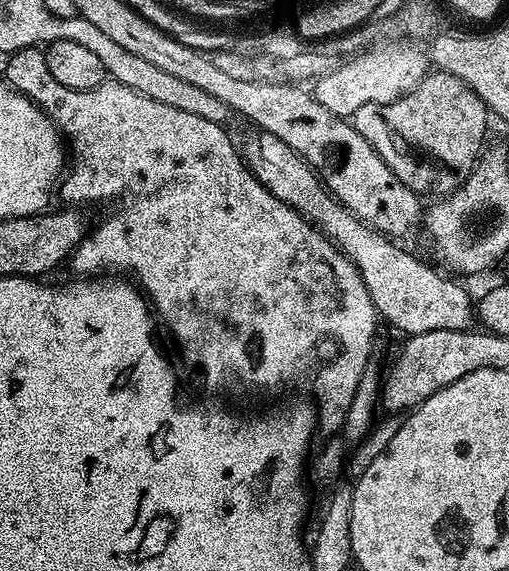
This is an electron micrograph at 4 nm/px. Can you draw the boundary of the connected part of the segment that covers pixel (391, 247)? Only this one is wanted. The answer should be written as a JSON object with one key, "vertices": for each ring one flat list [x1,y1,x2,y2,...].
{"vertices":[[259,130,247,142,247,159,245,165,260,184,277,200,289,204,302,218,306,218,313,226,319,227,340,250,346,254,349,261,361,272,365,280,365,288,369,288,369,296,373,300,378,317,383,318,391,326,400,330,400,335,410,336,421,332,434,330,470,330,477,318,477,310,473,305,473,298,467,295,467,290,462,286,462,281,440,272,434,265,429,266,421,262,415,255,407,250,402,250,398,241,392,240,388,235,381,234,365,222,360,222,356,214,348,210,331,195,331,191,323,185,318,173,311,169,310,164,297,153,285,140,277,140,269,132]]}

